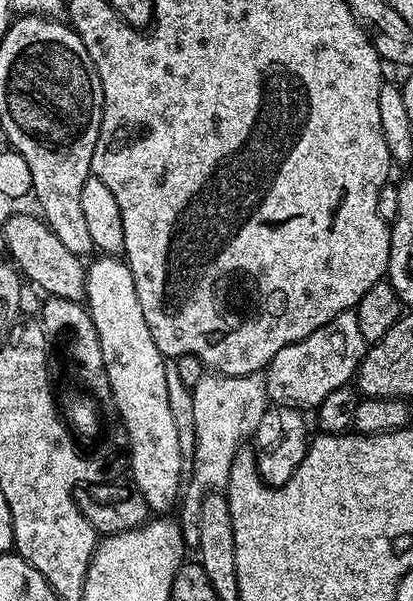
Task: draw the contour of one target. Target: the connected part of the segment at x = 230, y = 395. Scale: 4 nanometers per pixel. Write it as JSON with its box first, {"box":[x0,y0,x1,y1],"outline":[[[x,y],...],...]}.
{"box":[178,371,270,550],"outline":[[[263,371],[238,376],[221,376],[218,373],[206,372],[191,391],[195,426],[195,460],[192,473],[185,483],[184,493],[178,506],[178,511],[180,510],[178,523],[181,526],[182,540],[187,549],[196,550],[200,542],[200,506],[203,498],[210,491],[225,489],[235,455],[255,435],[261,417],[269,408],[270,399],[267,394],[266,378]]]}

